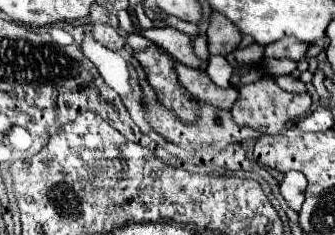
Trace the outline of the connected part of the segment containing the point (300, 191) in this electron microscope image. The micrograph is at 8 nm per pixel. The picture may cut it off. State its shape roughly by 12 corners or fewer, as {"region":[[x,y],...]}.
{"region":[[285,172],[281,196],[289,208],[301,210],[307,178],[303,172]]}

